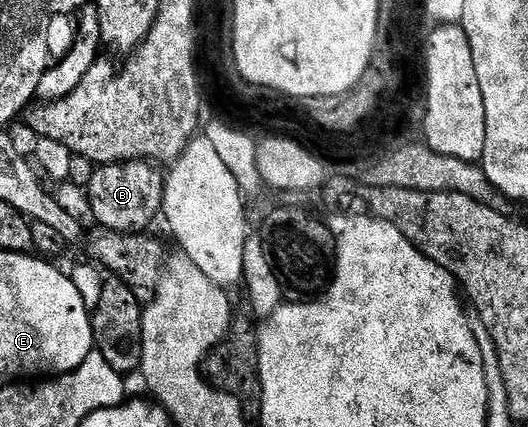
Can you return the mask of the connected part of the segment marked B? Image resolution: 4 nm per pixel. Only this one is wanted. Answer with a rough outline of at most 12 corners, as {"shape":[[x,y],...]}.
{"shape":[[109,162],[85,187],[100,227],[147,228],[163,209],[164,171]]}

